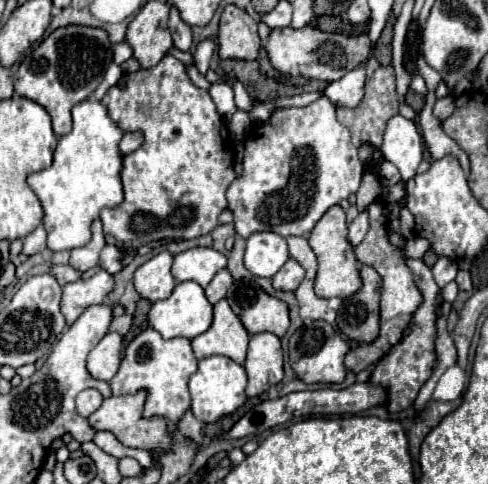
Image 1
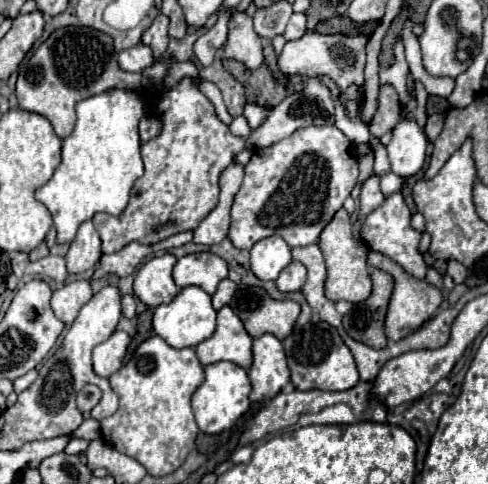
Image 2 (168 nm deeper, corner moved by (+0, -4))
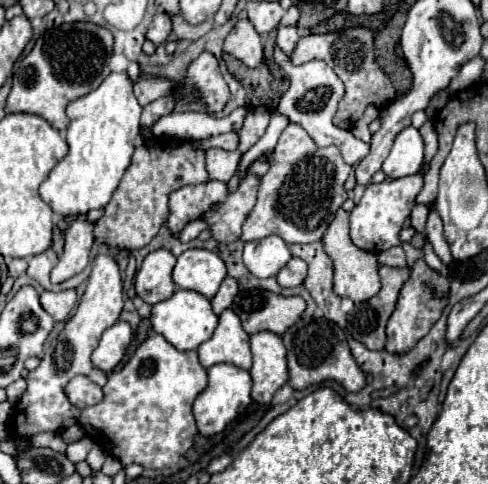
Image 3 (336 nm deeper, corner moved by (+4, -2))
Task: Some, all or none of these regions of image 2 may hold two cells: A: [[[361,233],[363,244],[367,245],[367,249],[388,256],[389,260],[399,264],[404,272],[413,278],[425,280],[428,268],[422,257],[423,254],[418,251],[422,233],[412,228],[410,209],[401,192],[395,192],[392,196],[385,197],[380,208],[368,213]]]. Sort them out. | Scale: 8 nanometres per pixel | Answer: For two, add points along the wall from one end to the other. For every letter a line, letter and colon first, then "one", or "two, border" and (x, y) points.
A: one

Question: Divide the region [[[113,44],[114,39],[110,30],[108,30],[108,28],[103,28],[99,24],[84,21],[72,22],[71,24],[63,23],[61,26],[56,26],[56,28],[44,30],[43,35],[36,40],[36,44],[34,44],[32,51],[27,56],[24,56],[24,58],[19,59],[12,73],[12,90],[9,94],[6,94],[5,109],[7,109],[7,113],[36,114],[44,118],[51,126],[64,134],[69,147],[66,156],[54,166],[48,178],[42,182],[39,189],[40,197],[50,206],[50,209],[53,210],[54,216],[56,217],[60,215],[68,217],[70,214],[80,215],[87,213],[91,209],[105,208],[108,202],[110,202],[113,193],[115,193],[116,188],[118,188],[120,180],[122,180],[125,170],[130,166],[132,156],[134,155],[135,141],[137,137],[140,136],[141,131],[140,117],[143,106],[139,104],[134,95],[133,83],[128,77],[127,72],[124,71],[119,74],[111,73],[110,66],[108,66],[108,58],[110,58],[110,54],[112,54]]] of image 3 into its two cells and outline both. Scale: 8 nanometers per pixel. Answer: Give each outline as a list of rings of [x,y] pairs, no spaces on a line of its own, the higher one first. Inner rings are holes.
[[[92,22],[63,23],[44,30],[32,51],[14,68],[12,90],[6,94],[7,113],[36,114],[64,134],[69,125],[65,113],[68,103],[96,90],[111,73],[108,58],[113,44],[110,30]]]
[[[127,72],[110,73],[102,84],[85,96],[68,103],[65,113],[69,125],[64,137],[69,150],[66,156],[54,166],[48,178],[42,182],[39,194],[53,210],[54,216],[68,217],[70,214],[85,214],[91,209],[105,208],[118,188],[125,170],[130,166],[135,151],[135,141],[140,136],[140,117],[143,106],[139,104],[133,91],[132,80]]]

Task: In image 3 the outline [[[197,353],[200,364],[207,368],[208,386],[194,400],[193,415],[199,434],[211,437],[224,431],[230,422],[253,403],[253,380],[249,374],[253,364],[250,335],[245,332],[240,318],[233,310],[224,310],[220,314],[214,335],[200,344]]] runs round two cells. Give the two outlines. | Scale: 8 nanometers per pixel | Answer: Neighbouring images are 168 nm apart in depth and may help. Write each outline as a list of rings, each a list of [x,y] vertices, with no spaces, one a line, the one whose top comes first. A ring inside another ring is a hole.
[[[224,310],[219,316],[214,335],[197,349],[199,362],[204,368],[228,363],[250,371],[253,364],[250,335],[242,327],[233,310]]]
[[[228,363],[211,366],[207,369],[207,376],[208,386],[194,400],[193,415],[199,434],[211,437],[224,431],[240,413],[250,408],[253,403],[251,399],[253,380],[249,371]]]

